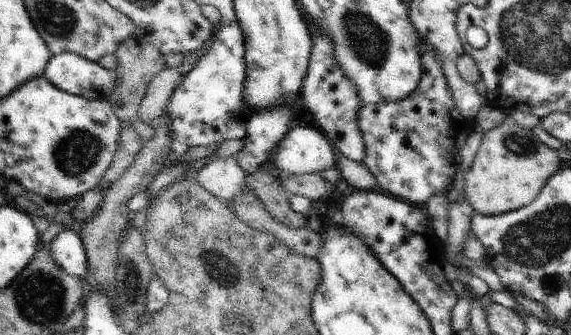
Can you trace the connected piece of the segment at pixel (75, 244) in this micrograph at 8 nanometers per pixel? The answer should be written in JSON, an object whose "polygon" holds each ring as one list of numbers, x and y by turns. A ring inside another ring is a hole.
{"polygon":[[64,228,49,244,53,259,72,276,83,279,88,268,86,251,77,228]]}

